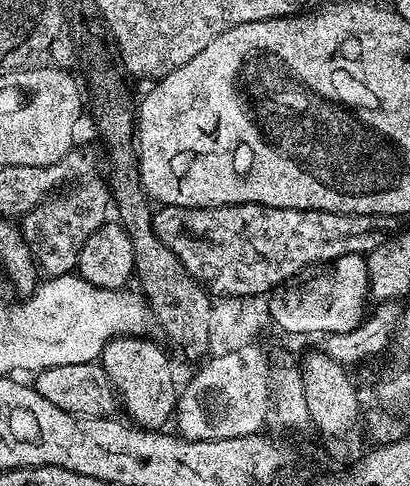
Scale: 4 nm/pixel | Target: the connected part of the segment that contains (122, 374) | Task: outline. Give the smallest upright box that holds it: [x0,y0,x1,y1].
[101,336,177,430]

